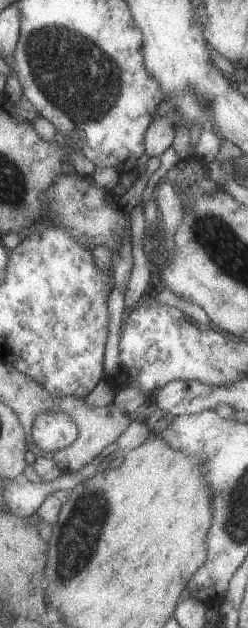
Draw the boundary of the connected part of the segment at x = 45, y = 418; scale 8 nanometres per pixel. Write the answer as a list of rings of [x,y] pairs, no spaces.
[[[66,411],[43,412],[33,422],[36,444],[49,452],[72,446],[79,436],[79,426]]]

